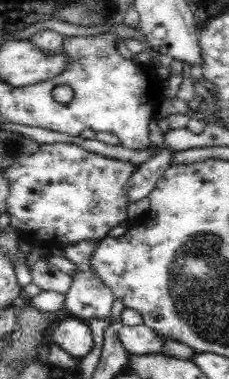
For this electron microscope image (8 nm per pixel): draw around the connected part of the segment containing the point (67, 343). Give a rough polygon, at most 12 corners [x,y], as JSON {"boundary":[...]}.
{"boundary":[[63,315],[55,344],[75,358],[94,347],[88,322]]}

